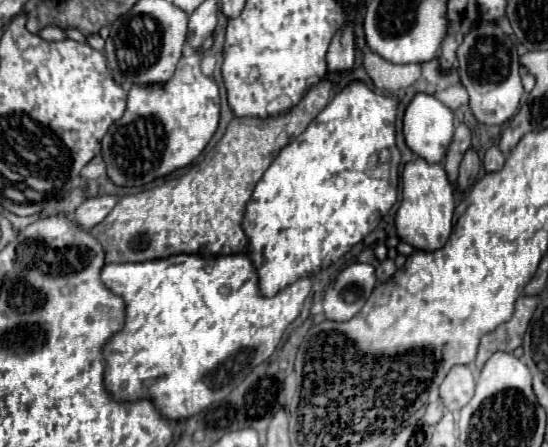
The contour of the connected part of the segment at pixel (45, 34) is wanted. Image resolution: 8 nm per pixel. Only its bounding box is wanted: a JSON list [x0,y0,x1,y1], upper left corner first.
[39,27,67,41]

